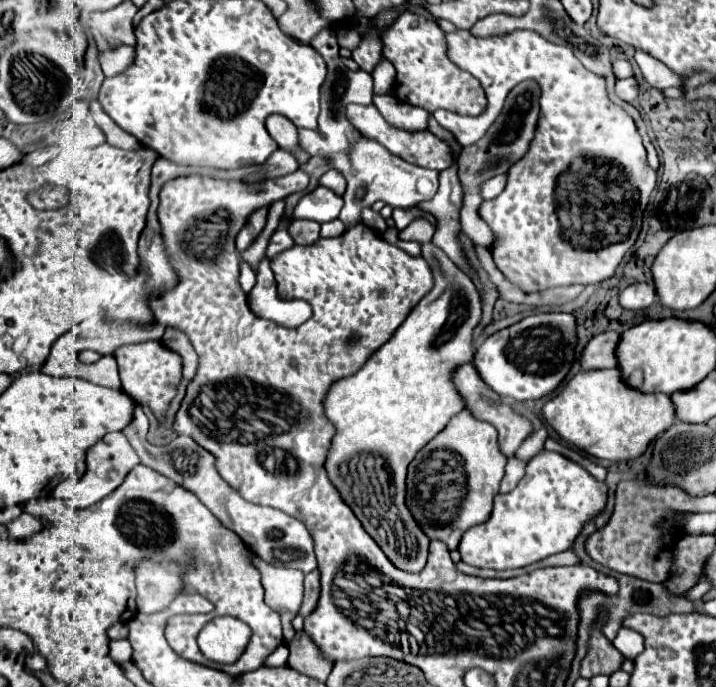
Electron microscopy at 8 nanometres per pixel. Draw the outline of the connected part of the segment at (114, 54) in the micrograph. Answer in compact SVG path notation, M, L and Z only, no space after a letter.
M116 46L100 54L100 64L106 78L124 72L124 68L130 68L132 60L134 60L134 46Z

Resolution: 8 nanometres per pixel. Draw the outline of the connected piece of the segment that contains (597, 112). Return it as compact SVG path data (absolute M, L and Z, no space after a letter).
M456 30L446 34L448 58L476 76L488 96L488 108L478 118L456 116L448 110L436 110L436 122L452 132L456 140L478 140L496 116L500 114L508 92L522 80L536 80L542 88L540 118L536 136L522 160L508 168L508 182L504 192L480 204L480 218L490 226L494 242L490 246L496 268L520 286L524 292L540 292L570 284L598 284L608 280L618 268L624 254L636 242L642 226L642 212L648 204L650 192L656 186L656 172L648 166L642 138L634 120L614 102L608 100L604 80L586 70L570 48L558 46L532 30L518 30L502 36L476 38L470 30Z

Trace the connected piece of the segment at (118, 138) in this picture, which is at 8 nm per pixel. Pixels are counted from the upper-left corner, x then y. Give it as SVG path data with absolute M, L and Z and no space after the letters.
M98 100L90 102L90 114L94 118L94 122L102 128L102 132L106 134L106 142L116 146L116 148L124 148L124 150L136 150L142 148L142 144L128 132L124 132L100 106Z

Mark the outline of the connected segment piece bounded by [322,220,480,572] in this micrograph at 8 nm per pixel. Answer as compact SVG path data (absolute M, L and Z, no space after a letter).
M414 220L406 230L398 234L400 240L416 240L422 244L422 256L428 260L434 272L434 290L418 302L418 306L408 314L408 318L400 324L392 338L376 352L372 352L372 356L356 374L336 380L328 388L322 402L324 416L334 424L334 436L330 440L328 456L324 462L328 478L340 492L342 500L362 522L364 530L376 540L384 554L406 572L418 572L424 568L430 542L422 530L418 532L418 524L404 504L406 468L414 460L416 452L424 444L428 444L454 414L462 412L464 402L450 382L450 372L460 362L472 362L472 330L480 320L480 306L474 306L474 286L460 286L452 260L432 244L434 230L436 226L432 226L430 222Z

